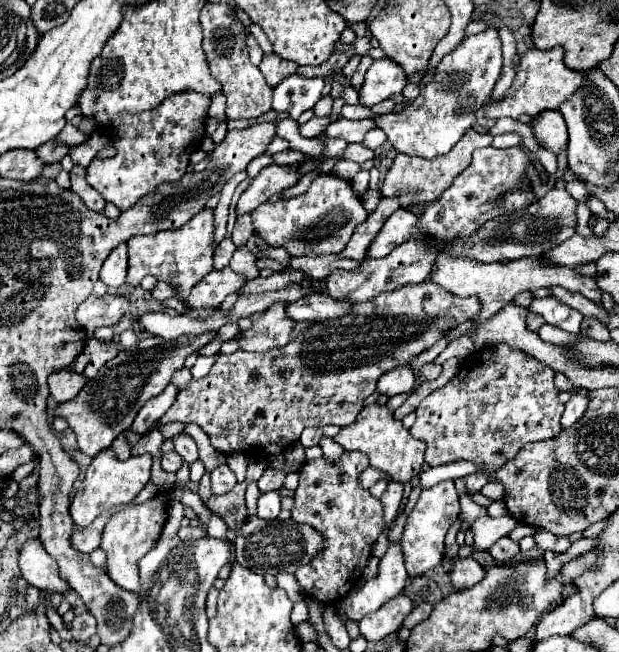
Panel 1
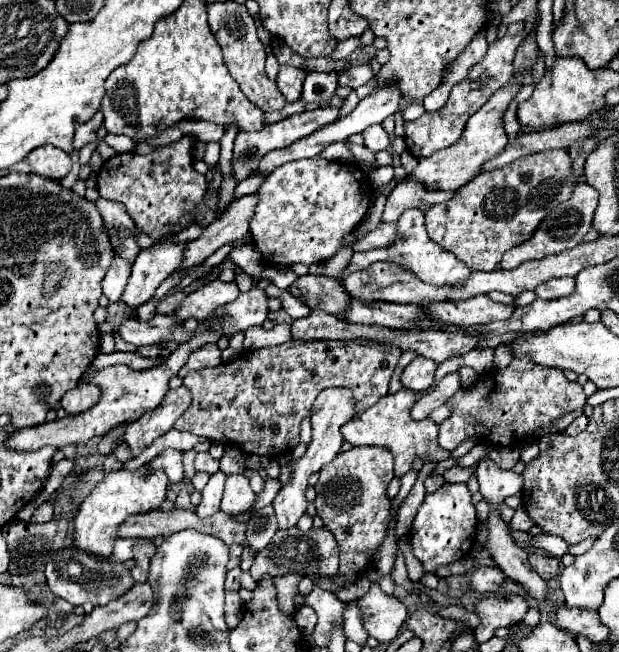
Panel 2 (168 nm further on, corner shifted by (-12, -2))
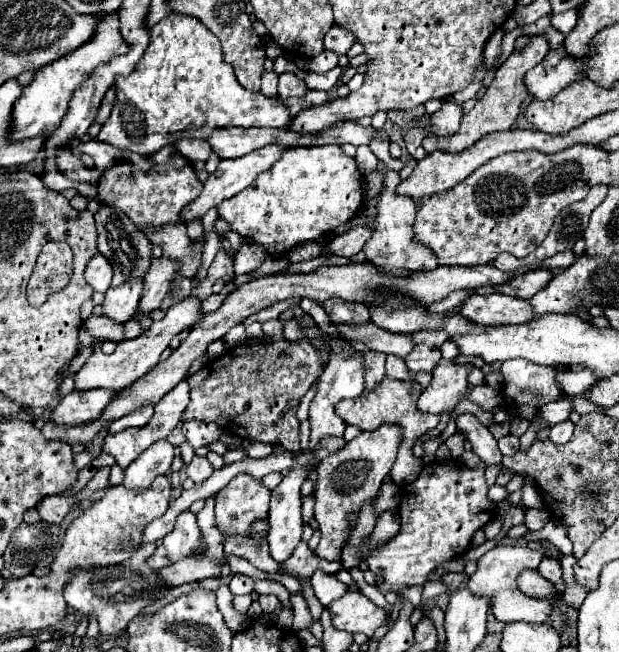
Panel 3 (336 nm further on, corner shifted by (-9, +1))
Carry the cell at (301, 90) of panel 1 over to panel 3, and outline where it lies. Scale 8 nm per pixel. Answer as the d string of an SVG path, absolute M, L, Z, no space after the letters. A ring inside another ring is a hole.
M337 66L337 68L333 68L333 70L329 70L329 72L325 72L325 74L307 72L305 86L307 86L309 90L325 90L325 92L329 92L329 90L339 82L341 74L343 74L343 70L341 70L339 66Z

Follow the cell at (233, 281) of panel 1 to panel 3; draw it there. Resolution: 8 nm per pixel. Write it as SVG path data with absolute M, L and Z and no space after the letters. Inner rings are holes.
M187 296L185 300L173 304L165 316L157 322L151 324L151 328L147 332L143 332L141 336L133 338L133 340L123 340L117 344L117 350L107 356L101 352L101 344L98 343L94 349L93 356L87 360L87 364L77 372L75 376L75 390L93 390L93 388L109 388L109 390L121 390L125 386L129 386L133 380L141 378L149 368L153 368L159 362L161 352L169 346L169 342L183 330L193 328L193 324L197 324L197 320L203 316L201 312L201 304L203 300L197 296Z

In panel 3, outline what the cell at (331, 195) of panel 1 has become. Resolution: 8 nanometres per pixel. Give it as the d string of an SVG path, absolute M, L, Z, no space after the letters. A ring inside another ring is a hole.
M309 146L309 148L291 148L277 160L267 172L263 172L253 186L245 188L237 196L221 202L217 206L221 218L225 218L233 232L243 238L261 244L267 254L279 256L293 250L297 244L317 242L321 236L333 232L337 226L349 222L359 208L363 206L363 176L357 170L353 158L345 156L339 146Z

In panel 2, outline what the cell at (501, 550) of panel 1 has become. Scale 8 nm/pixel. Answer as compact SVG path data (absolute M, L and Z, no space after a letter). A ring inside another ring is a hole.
M530 553L530 565L546 581L556 579L560 573L560 561L544 553Z

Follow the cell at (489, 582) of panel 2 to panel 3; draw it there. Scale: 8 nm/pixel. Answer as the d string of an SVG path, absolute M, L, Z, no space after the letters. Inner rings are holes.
M495 546L493 550L489 550L485 556L479 558L479 566L477 572L473 576L469 576L467 588L475 594L475 596L487 596L491 600L491 610L495 614L497 620L501 622L547 622L553 604L549 604L549 600L533 600L529 596L525 596L519 588L517 588L517 574L525 568L537 568L541 562L541 552L535 552L527 546Z

